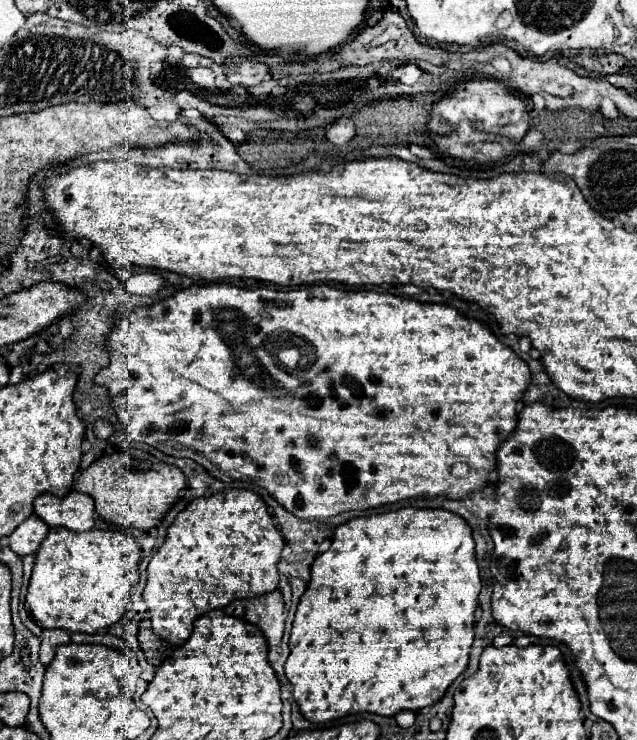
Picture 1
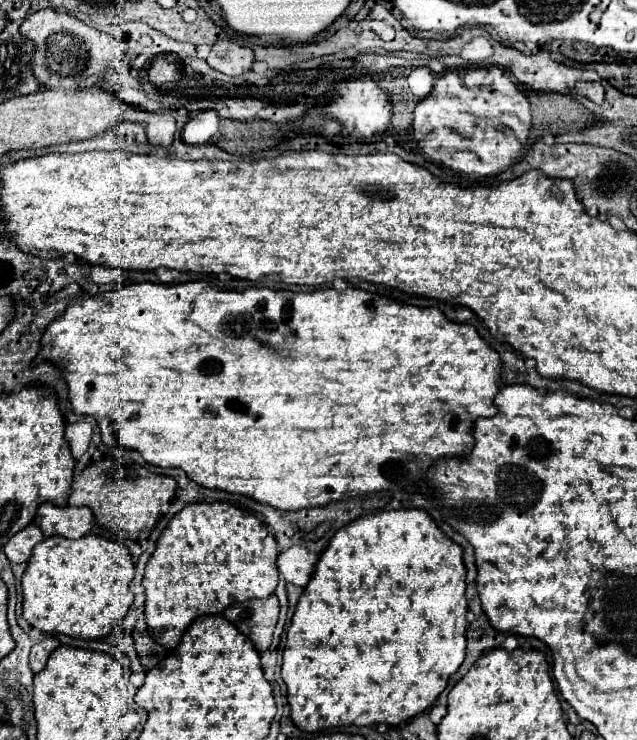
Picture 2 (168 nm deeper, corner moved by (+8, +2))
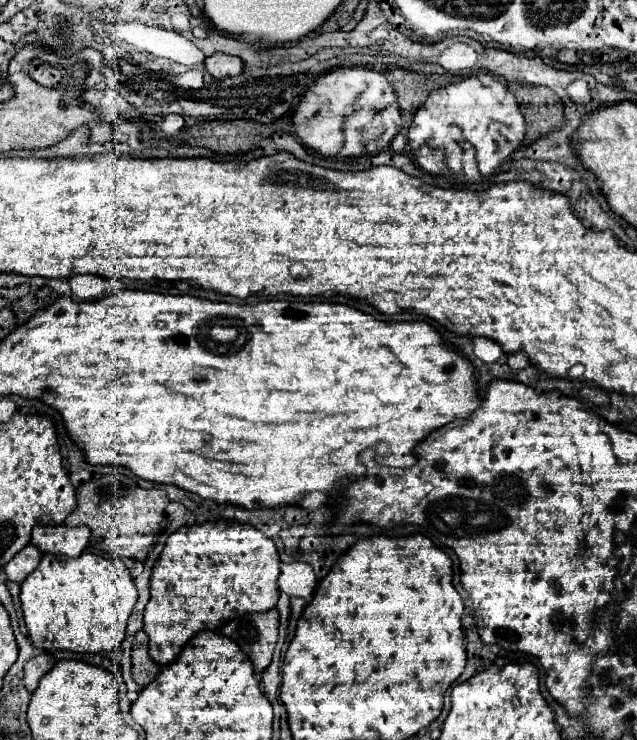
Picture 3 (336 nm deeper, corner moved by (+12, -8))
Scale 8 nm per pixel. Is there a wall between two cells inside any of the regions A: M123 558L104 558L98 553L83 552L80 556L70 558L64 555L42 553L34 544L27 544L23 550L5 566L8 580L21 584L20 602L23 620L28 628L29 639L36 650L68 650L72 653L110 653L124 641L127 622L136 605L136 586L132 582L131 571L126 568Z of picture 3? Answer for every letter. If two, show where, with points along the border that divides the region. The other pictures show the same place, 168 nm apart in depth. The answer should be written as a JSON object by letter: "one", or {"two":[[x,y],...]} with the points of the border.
{"A":{"two":[[43,553],[37,566],[21,583]]}}

